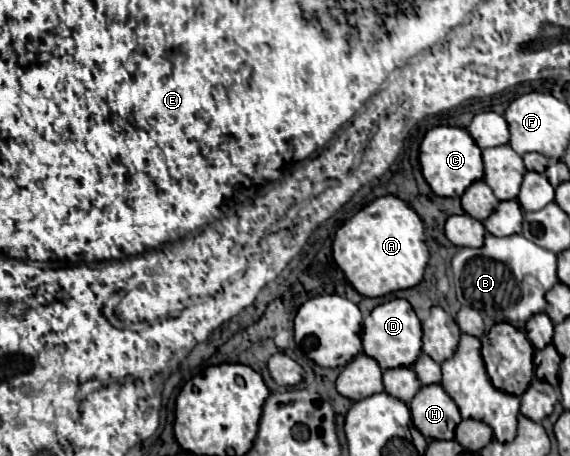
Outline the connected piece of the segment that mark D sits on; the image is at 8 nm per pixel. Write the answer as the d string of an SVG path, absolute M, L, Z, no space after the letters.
M396 298L396 300L376 306L364 318L362 326L364 326L364 334L362 334L364 352L370 358L374 358L382 370L412 366L418 360L418 356L422 354L422 326L408 300Z

